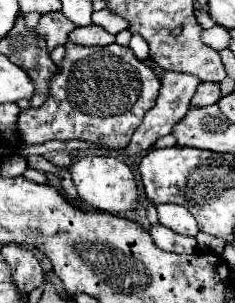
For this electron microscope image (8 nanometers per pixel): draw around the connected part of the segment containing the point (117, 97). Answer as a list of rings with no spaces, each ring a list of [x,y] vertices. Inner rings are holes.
[[[116,43],[108,47],[66,45],[66,57],[50,81],[50,97],[38,109],[20,111],[18,131],[22,143],[44,143],[52,139],[80,139],[98,145],[104,153],[128,147],[144,113],[156,103],[160,81],[154,71],[136,59],[130,47]]]

